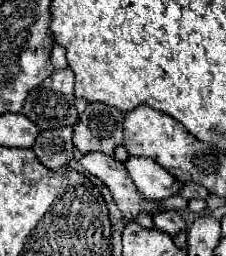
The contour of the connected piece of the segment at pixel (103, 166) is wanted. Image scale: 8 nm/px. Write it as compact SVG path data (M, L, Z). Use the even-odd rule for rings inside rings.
M87 152L79 156L79 164L93 176L101 178L105 186L111 190L117 206L121 208L125 220L133 220L141 210L155 212L155 202L145 200L137 190L135 184L129 180L123 162L115 160L105 152Z

